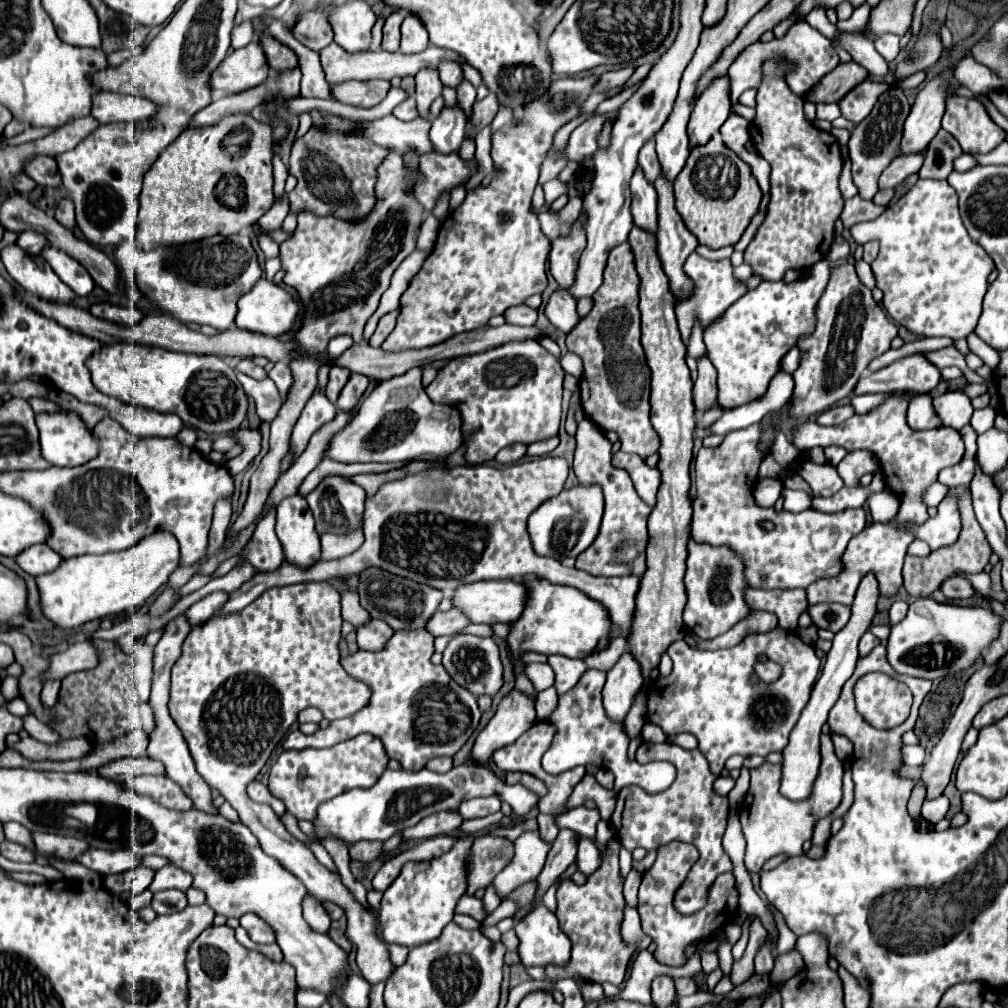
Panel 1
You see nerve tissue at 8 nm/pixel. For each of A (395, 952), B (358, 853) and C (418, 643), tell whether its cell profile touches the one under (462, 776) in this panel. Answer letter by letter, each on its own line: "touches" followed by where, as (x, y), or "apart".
A: apart
B: touches (367, 840)
C: touches (413, 770)

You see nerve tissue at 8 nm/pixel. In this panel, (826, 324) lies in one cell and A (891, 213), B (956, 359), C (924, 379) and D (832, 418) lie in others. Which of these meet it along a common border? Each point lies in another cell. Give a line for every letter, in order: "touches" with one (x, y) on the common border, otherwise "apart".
A: touches (888, 315)
B: apart
C: touches (857, 381)
D: touches (830, 407)

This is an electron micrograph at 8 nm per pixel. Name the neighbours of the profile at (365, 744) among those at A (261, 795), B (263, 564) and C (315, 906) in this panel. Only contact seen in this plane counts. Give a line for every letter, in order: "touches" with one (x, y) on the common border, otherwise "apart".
A: touches (277, 797)
B: apart
C: apart

